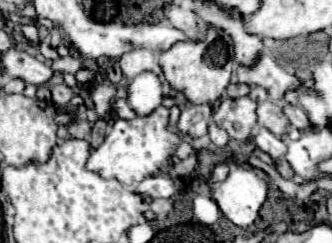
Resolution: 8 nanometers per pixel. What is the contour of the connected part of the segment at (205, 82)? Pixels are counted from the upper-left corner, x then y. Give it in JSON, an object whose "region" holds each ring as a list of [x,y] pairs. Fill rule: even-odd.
{"region":[[[197,40],[173,44],[169,50],[159,54],[159,64],[163,68],[167,82],[175,90],[183,92],[193,104],[205,104],[205,102],[211,104],[211,102],[219,100],[231,80],[231,72],[235,66],[235,62],[231,62],[231,58],[227,58],[227,62],[223,62],[223,66],[211,66],[211,62],[203,62],[203,46]]]}

